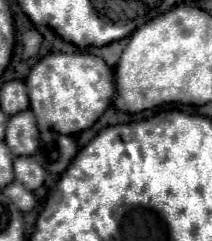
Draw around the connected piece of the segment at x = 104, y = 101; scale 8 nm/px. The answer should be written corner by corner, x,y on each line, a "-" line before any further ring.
50,53
40,59
30,75
26,77
30,109
36,115
38,125
48,125
50,129
76,135
84,129
90,129
98,117
110,105
114,95
112,71
102,57
88,53

